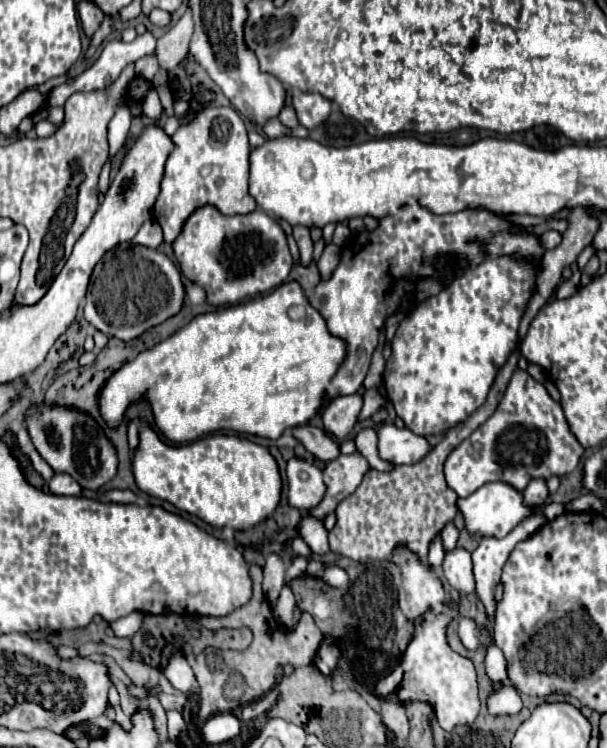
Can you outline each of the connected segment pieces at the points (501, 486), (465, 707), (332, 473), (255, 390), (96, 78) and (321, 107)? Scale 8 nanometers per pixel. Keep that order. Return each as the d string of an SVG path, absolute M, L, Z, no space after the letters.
M485 483L483 487L479 487L477 491L473 491L469 497L459 497L457 499L457 509L459 513L463 515L463 521L465 521L465 529L471 537L475 539L481 539L481 537L505 537L515 525L519 525L519 521L527 519L529 515L533 515L535 511L543 513L549 521L553 521L557 515L565 513L563 507L557 507L557 505L547 505L545 509L527 509L523 505L523 499L521 499L521 493L515 491L513 487L509 487L507 483Z
M437 607L425 615L425 621L415 627L413 639L407 651L401 657L401 663L389 673L383 675L375 693L383 699L393 699L397 703L405 703L409 699L427 701L445 731L451 731L455 725L469 725L475 721L479 713L479 695L475 681L475 667L469 659L461 657L447 645L445 627L451 619L451 613L443 607Z
M359 453L339 455L337 459L327 461L323 467L323 477L325 477L325 485L327 485L325 495L315 507L305 511L305 515L323 521L329 513L335 511L335 507L347 495L351 495L357 489L357 485L361 483L367 469L369 469L369 465L367 465L365 457Z
M295 281L283 283L277 289L273 289L271 293L259 297L259 299L251 299L247 303L231 305L231 307L225 307L225 309L219 309L219 311L213 311L213 313L197 315L185 327L175 331L171 337L167 337L159 345L155 345L151 349L145 349L133 361L123 363L105 381L105 385L99 389L99 413L101 413L103 421L109 427L117 429L119 423L123 421L123 415L125 415L127 407L143 397L151 405L155 427L173 443L189 443L189 441L195 441L201 435L207 435L207 433L213 433L213 431L237 431L237 433L247 433L247 435L257 435L257 437L267 437L267 439L279 439L285 429L307 423L319 411L319 407L323 403L323 389L325 389L325 385L331 383L331 377L337 373L337 367L343 363L345 351L347 351L347 343L329 335L329 331L325 327L325 319L321 319L321 313L309 305L301 287Z
M148 31L129 43L109 41L105 45L101 57L87 71L83 71L71 85L67 85L67 87L59 85L59 87L51 89L51 93L47 97L49 103L53 107L63 105L77 91L95 91L95 89L109 87L129 63L133 63L135 59L145 57L149 53L156 54L156 42L157 40Z
M299 93L293 97L293 107L297 111L299 123L307 129L319 127L331 111L331 103L319 93Z

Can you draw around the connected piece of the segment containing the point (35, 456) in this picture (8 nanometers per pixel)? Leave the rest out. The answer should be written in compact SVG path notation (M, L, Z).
M36 450L29 454L34 469L48 482L54 475L53 469L46 463Z

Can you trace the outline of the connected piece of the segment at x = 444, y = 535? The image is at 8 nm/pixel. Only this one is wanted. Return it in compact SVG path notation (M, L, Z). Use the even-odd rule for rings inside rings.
M447 523L447 525L443 527L443 531L439 533L439 537L441 537L441 541L443 541L443 549L445 549L445 551L451 551L451 549L455 547L457 539L459 539L459 531L455 529L453 523Z

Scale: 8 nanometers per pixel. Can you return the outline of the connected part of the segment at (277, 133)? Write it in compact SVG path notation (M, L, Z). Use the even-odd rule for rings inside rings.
M278 118L270 119L267 122L267 125L263 127L263 133L265 133L265 135L270 139L288 135L289 131L289 128L283 126Z

